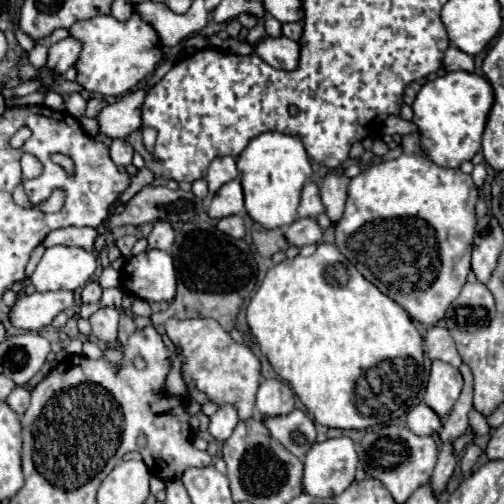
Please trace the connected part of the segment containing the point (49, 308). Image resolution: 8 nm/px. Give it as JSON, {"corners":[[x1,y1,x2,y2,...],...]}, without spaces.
{"corners":[[56,290,56,292,34,292,30,296,22,294,10,310,10,320,14,326,24,330,40,330,48,326,60,312,68,310,74,304,74,292]]}

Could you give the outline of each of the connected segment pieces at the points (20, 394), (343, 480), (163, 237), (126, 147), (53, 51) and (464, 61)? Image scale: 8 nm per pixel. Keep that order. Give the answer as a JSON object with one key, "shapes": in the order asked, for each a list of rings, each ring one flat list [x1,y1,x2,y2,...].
{"shapes":[[[18,386,8,398,6,398,8,406,18,414,18,416,24,416,24,412,28,410,28,404,30,404,30,390,26,390,24,386]],[[340,436,340,438,326,440,326,442,316,442,304,460,304,492,316,498,336,496,354,482,356,466,358,466,358,454,350,438]],[[156,222,154,230,148,236,148,248,146,250,168,250,174,242,174,230,168,222]],[[114,140,112,146,110,146,110,158,114,160,116,166,128,166,132,164,132,156,134,156,134,150,132,146,128,144,128,140]],[[64,38,56,44,50,44,48,48,48,60,46,60,46,68,58,74,64,74,78,58,82,46,74,40,74,38]],[[450,46,444,54,444,70,446,72,458,72,458,70,474,72,474,60,470,54,464,54,462,50]]]}

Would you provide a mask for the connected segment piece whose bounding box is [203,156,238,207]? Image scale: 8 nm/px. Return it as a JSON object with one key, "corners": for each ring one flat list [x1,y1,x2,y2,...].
{"corners":[[220,156,220,158,212,160,212,164,208,168,208,176,206,176,209,193,203,199,203,205,208,207,214,194,216,194,216,190,222,184,226,184,228,180,234,180,236,176,238,176,238,170,236,170,236,160,232,156]]}

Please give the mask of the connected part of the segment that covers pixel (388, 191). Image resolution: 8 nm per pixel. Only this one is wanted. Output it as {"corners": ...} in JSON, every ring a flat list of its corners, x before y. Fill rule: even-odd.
{"corners":[[406,134,402,136,402,142,400,142,400,148,402,148,402,154,396,158,396,160,388,160,388,162,382,162,382,164,376,164,364,172,360,172,358,176,352,178,350,186,348,186,348,200,346,200,346,210,344,210,344,216,336,222,336,246,338,250,358,268,358,272,368,280,372,282,376,288,380,288,388,298,392,298,394,302,398,302,414,320,426,324,426,326,434,326,436,322,440,322,444,318,444,312,446,308,450,306,450,302,460,294,460,288,464,286,466,282,466,274,470,272,470,264,468,264,468,254,472,250,472,238,474,238,474,226,476,226,476,212,474,212,474,206,476,206,476,200,478,200,478,188,474,186,472,182,472,176,470,174,464,174,460,168,452,170,452,168,440,168,436,166,432,160,428,160,420,146,418,146,418,134]]}

